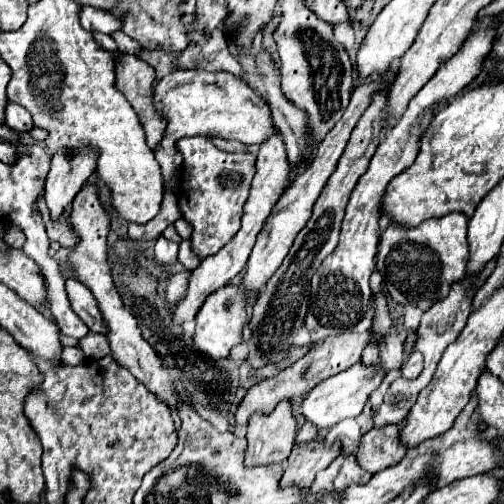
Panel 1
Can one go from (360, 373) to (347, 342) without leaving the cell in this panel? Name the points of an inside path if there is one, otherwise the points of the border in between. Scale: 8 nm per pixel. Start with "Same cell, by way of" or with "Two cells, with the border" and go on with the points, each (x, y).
Two cells, with the border (307, 393), (317, 386), (319, 382), (339, 374), (339, 372), (343, 372), (343, 370), (347, 370), (347, 368), (361, 361)

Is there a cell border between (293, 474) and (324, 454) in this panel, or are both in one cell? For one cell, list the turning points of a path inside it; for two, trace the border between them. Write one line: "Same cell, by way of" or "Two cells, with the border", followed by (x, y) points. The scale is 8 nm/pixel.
Same cell, by way of (313, 461), (321, 452)

